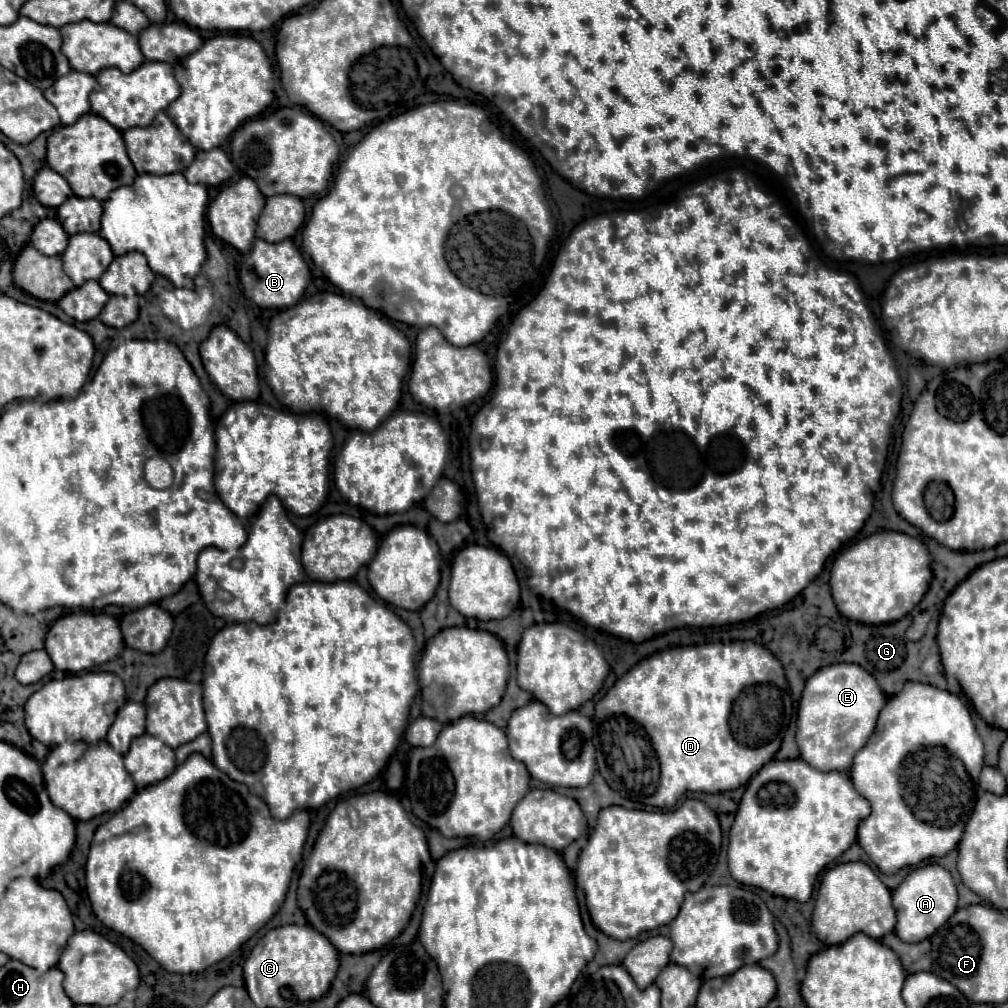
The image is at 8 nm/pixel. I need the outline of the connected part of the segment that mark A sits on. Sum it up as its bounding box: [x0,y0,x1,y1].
[892,865,958,943]

